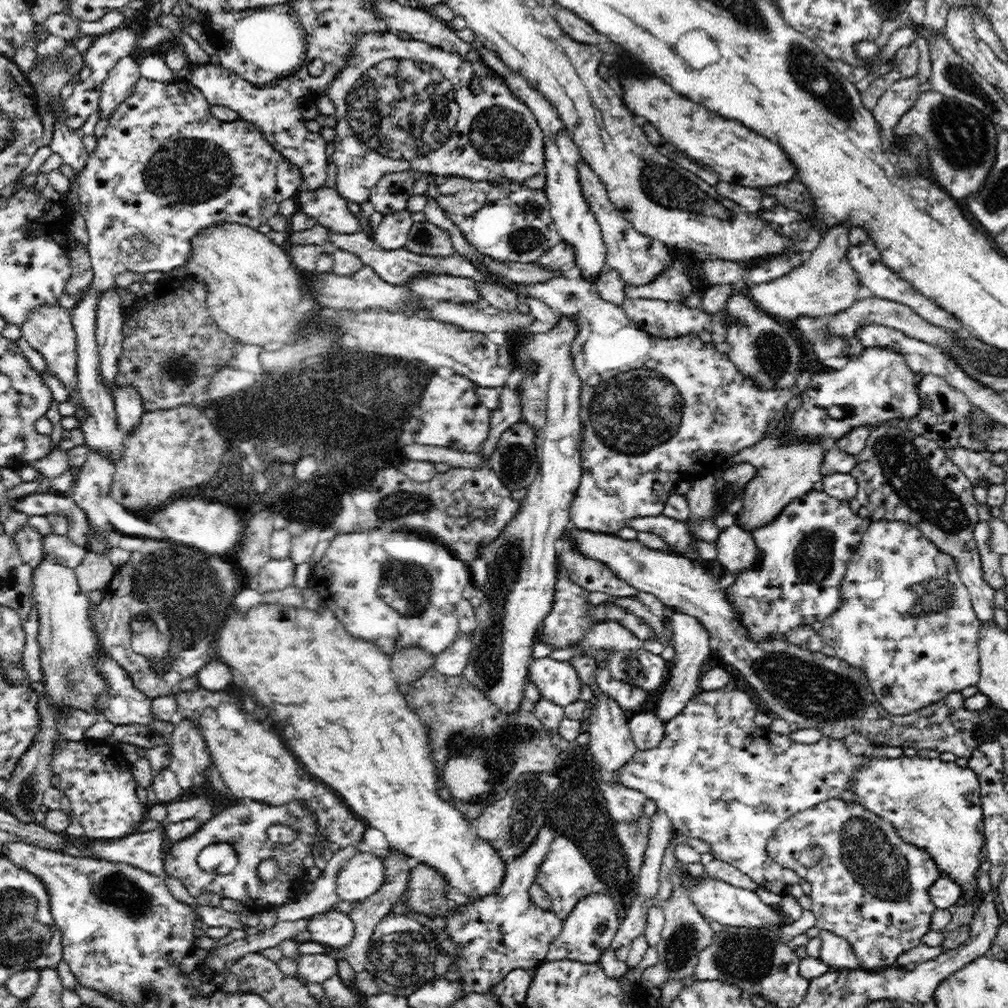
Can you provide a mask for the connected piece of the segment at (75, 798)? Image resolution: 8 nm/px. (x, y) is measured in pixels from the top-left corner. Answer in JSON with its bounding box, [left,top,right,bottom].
[53,739,148,840]

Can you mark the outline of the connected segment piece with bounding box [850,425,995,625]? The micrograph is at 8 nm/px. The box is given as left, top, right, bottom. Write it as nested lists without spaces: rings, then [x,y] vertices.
[[[876,426],[868,436],[859,461],[851,470],[858,483],[856,500],[870,512],[870,521],[902,521],[923,532],[942,552],[955,560],[962,583],[968,588],[972,607],[981,625],[993,620],[994,589],[982,577],[982,563],[974,530],[979,521],[978,504],[972,495],[973,484],[944,449],[908,429]]]

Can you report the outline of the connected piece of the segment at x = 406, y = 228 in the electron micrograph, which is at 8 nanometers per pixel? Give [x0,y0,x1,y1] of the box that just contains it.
[373,210,413,250]

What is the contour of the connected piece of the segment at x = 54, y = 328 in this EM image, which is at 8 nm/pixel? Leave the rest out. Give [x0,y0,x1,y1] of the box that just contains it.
[19,303,86,423]

